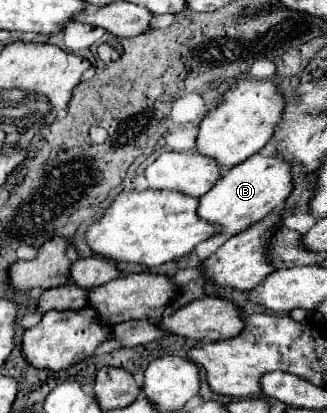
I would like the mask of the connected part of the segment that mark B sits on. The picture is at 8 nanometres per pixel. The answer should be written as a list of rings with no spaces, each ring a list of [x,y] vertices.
[[[257,152],[245,162],[229,168],[223,178],[199,198],[199,216],[213,224],[219,224],[221,234],[237,234],[265,218],[273,208],[281,206],[291,194],[291,190],[291,166],[275,154]]]

